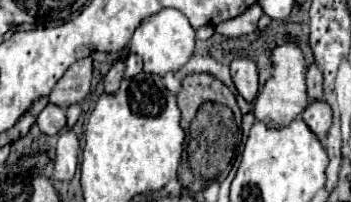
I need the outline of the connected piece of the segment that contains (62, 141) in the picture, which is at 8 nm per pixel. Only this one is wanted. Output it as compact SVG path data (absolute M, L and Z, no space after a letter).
M65 130L57 140L55 166L53 166L55 180L73 180L77 170L77 152L79 152L77 136L71 130Z

